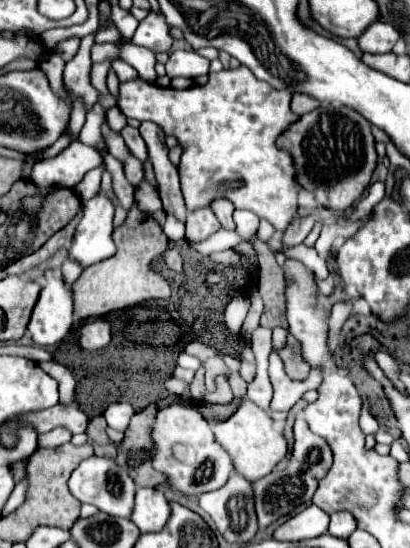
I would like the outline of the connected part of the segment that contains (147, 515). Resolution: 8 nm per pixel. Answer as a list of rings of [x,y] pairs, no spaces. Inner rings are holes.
[[[137,488],[131,520],[139,526],[141,532],[159,532],[169,520],[169,514],[169,502],[161,490]]]

